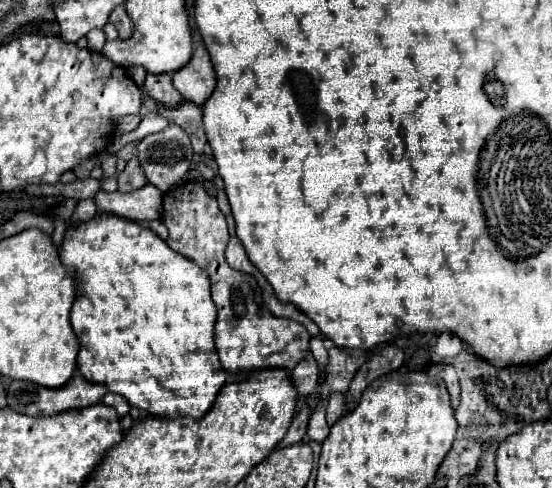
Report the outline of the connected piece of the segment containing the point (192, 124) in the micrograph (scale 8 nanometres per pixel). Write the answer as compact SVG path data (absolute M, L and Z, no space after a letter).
M181 101L181 105L177 105L177 109L165 109L165 105L157 105L155 115L161 115L169 123L175 123L181 129L185 129L195 153L205 151L207 139L205 139L205 131L203 131L203 123L201 123L201 107L199 105L193 105L191 101Z

